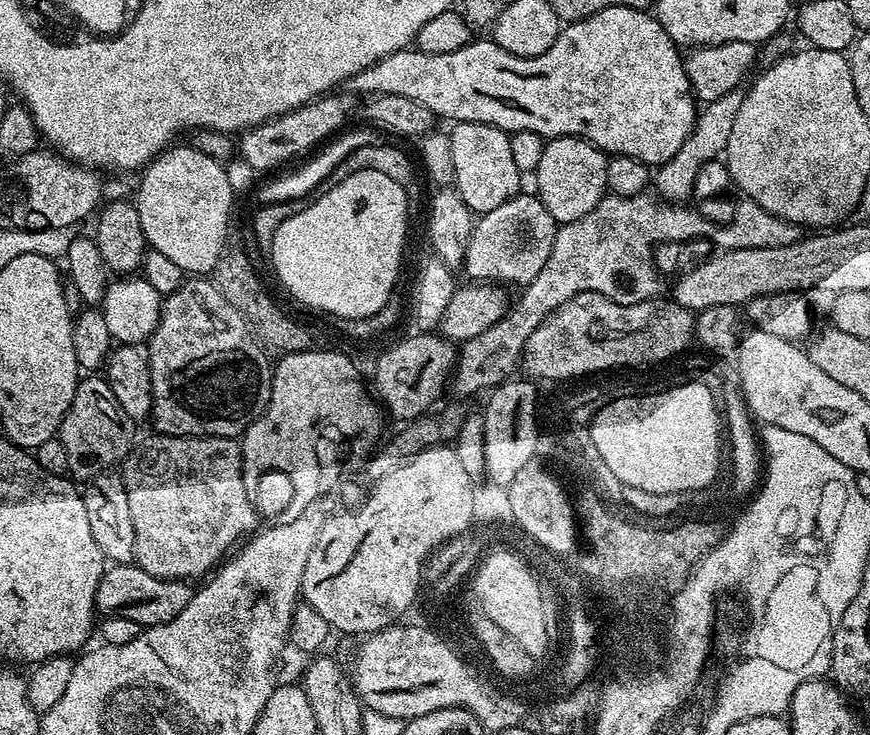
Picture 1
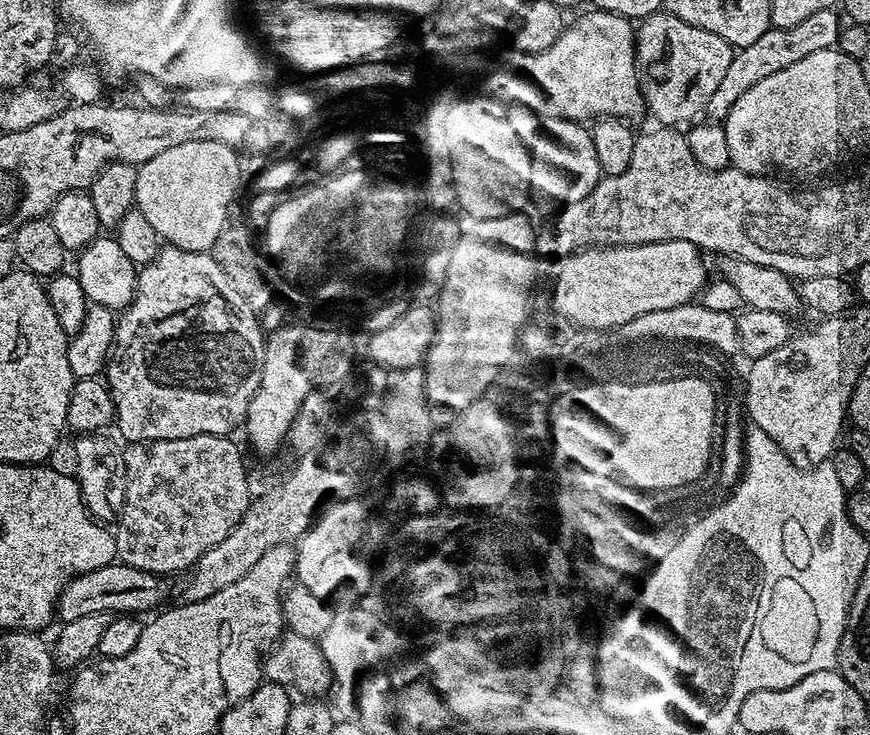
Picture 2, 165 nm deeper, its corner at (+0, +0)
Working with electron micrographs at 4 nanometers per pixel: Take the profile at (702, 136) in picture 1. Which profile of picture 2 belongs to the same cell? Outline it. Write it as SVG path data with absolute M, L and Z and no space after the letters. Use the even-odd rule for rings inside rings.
M827 8L818 10L818 14L810 14L810 18L802 18L802 22L798 22L796 26L770 27L766 34L761 34L755 42L750 42L750 46L735 49L722 82L704 103L703 115L712 122L724 121L730 114L730 106L734 106L734 102L738 102L738 98L742 98L742 94L746 94L750 86L758 86L762 78L770 78L770 74L786 70L786 66L794 66L794 62L802 62L802 58L809 54L818 54L818 50L837 47L841 27L841 17L832 8Z

